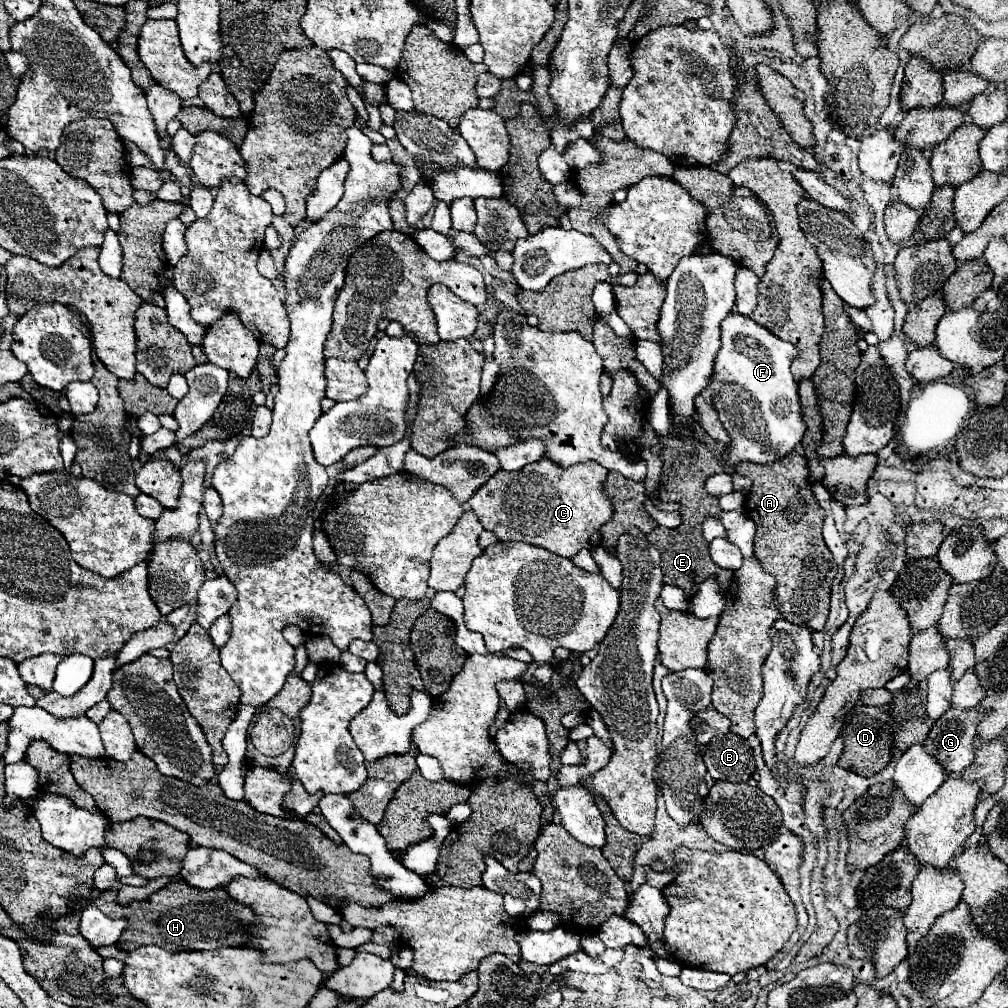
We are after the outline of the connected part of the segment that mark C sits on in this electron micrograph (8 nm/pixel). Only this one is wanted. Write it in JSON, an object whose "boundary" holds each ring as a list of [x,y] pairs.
{"boundary":[[[538,460],[522,470],[498,470],[466,502],[480,524],[494,532],[500,542],[520,540],[546,548],[558,556],[572,558],[580,548],[600,546],[600,526],[612,516],[612,502],[604,496],[602,482],[608,470],[598,462],[560,468],[552,460]]]}

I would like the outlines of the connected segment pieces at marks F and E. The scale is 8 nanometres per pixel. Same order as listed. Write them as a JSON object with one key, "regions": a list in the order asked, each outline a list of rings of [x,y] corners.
{"regions":[[[[730,312],[720,324],[720,330],[722,346],[714,360],[710,388],[720,422],[732,434],[732,442],[728,444],[730,456],[724,460],[726,472],[732,472],[730,466],[742,460],[764,464],[796,450],[806,424],[800,416],[798,384],[790,374],[796,348],[756,324],[750,316],[738,312]]],[[[670,430],[670,436],[664,438],[664,448],[662,448],[662,480],[660,480],[660,500],[662,502],[678,502],[680,504],[680,518],[682,518],[682,524],[678,528],[664,528],[664,526],[658,526],[656,530],[652,530],[648,534],[648,540],[660,550],[662,554],[662,574],[664,574],[664,584],[672,584],[672,586],[678,586],[684,590],[684,596],[686,600],[692,600],[696,594],[698,594],[698,588],[702,582],[714,578],[718,582],[718,588],[720,592],[726,592],[730,582],[732,582],[732,576],[734,572],[732,570],[726,570],[726,568],[720,568],[708,554],[708,542],[704,540],[702,536],[702,522],[704,518],[708,516],[720,516],[722,508],[718,506],[718,500],[706,492],[706,480],[710,474],[718,474],[722,472],[722,464],[716,460],[716,456],[712,456],[706,448],[700,448],[700,452],[696,456],[688,456],[688,452],[684,452],[684,444],[680,444],[680,440],[674,440],[676,436],[672,436],[672,430]]]]}

